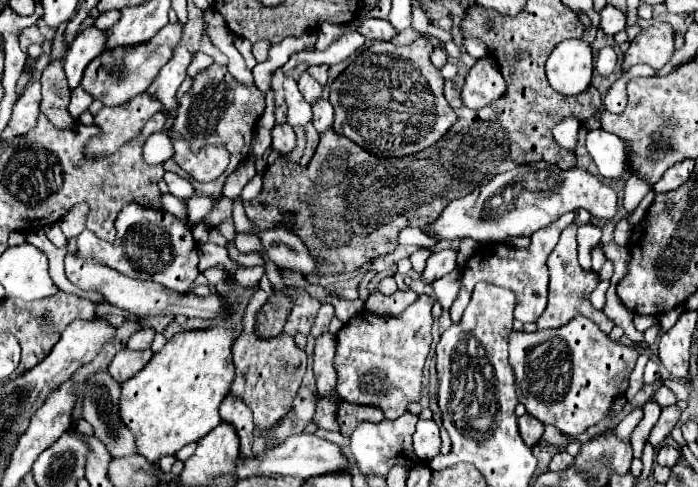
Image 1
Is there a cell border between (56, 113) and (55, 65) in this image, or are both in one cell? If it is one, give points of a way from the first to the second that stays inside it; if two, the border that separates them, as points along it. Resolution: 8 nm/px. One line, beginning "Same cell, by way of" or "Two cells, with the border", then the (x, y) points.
Same cell, by way of (45, 110)

